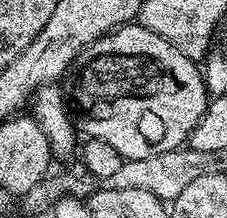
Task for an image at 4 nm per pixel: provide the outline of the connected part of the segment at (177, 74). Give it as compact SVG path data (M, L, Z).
M138 23L122 25L121 28L115 29L112 33L106 33L101 39L94 41L85 51L81 51L81 55L69 70L70 77L69 105L73 110L73 120L76 130L82 136L84 133L85 136L91 137L87 139L90 139L92 142L104 141L105 143L109 143L124 161L149 159L149 155L161 155L165 151L173 151L180 148L190 138L193 127L197 127L201 115L205 115L205 111L207 110L209 94L207 83L203 79L203 69L196 62L191 61L185 55L181 55L181 51L177 51L177 47L173 47L173 43L165 43L165 39L161 39L161 35L153 35L153 31L149 31L145 26Z

